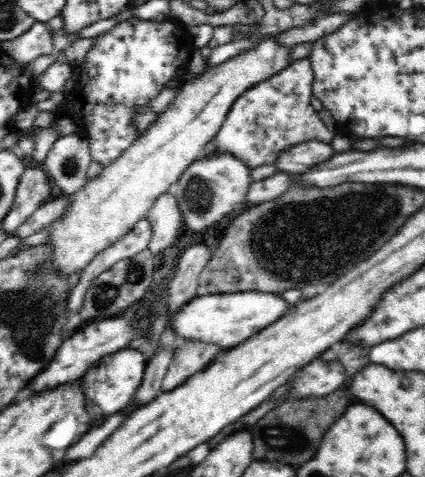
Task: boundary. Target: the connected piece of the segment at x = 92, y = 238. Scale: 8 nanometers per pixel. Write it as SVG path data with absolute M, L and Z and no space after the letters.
M264 36L247 50L230 57L219 65L206 70L190 81L182 84L170 105L156 115L156 119L148 125L146 131L142 131L141 137L128 147L112 164L106 165L104 171L95 177L88 178L88 181L76 193L66 195L68 207L62 217L52 221L46 227L48 240L54 248L54 265L52 268L66 272L68 276L73 273L80 273L102 250L108 249L116 240L124 237L138 223L138 220L147 217L153 203L162 195L168 192L170 186L174 185L184 170L196 159L202 156L205 145L212 141L212 137L219 132L220 125L223 125L224 117L231 110L231 105L252 85L267 80L274 74L289 66L292 58L293 46L286 46L278 41L277 37Z

